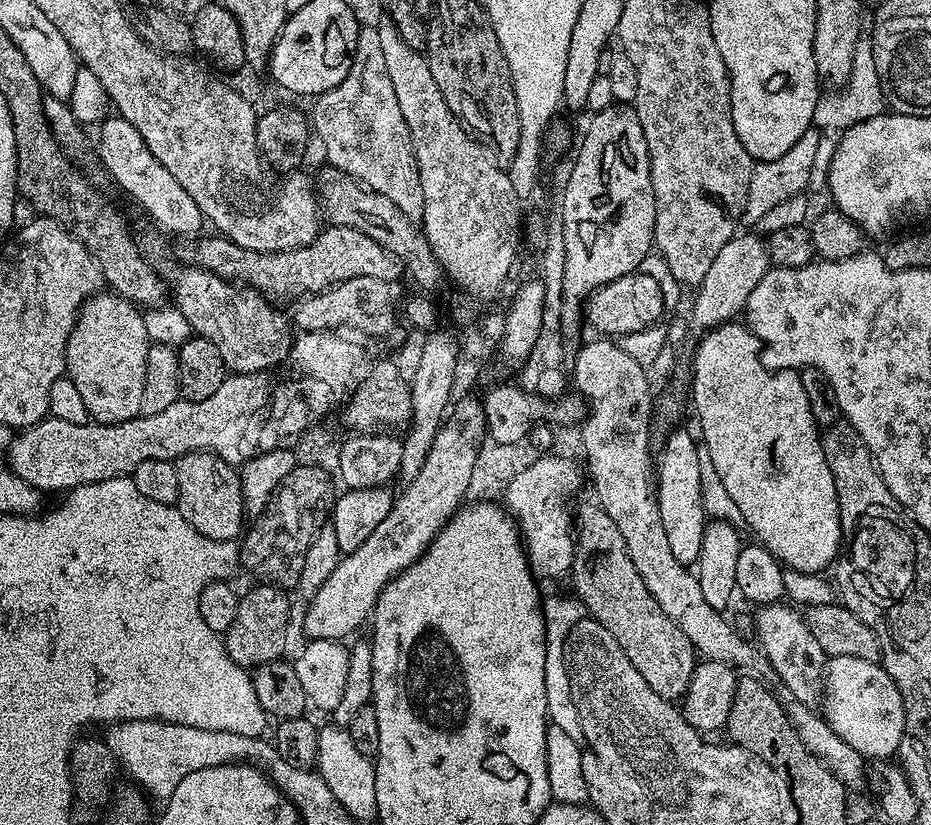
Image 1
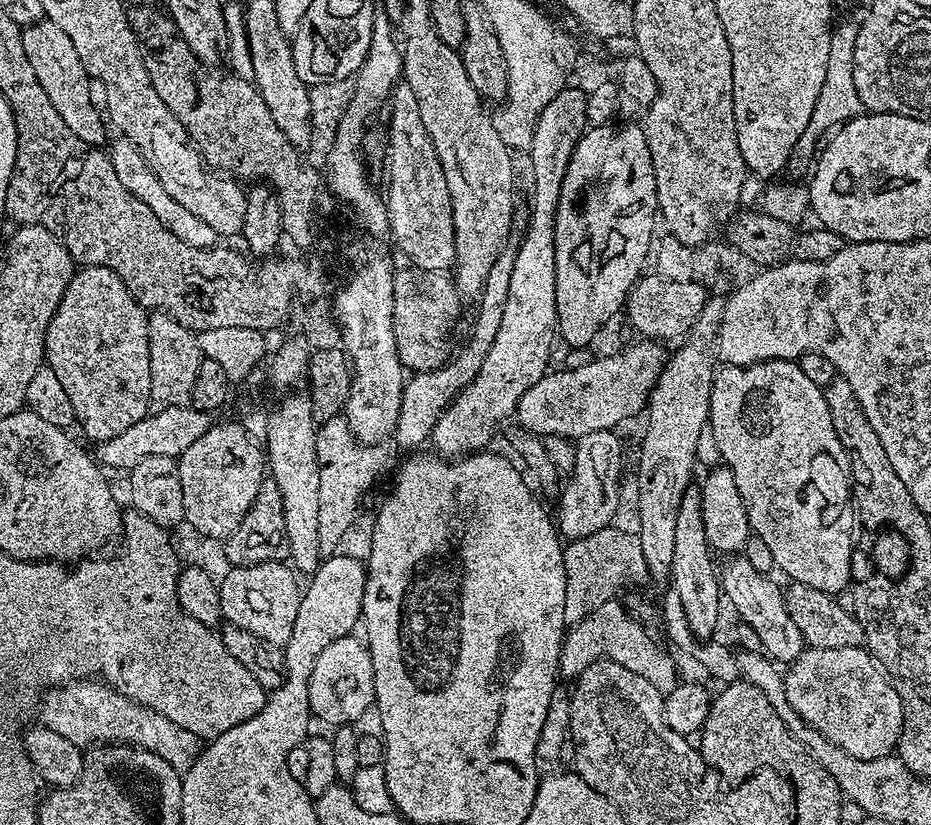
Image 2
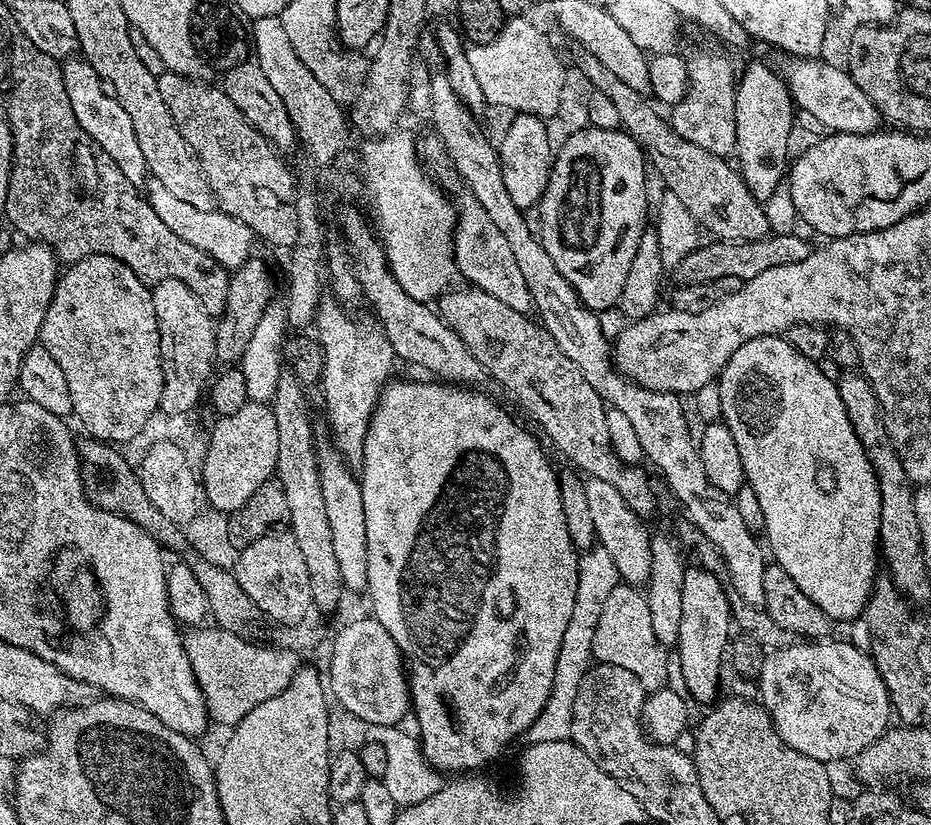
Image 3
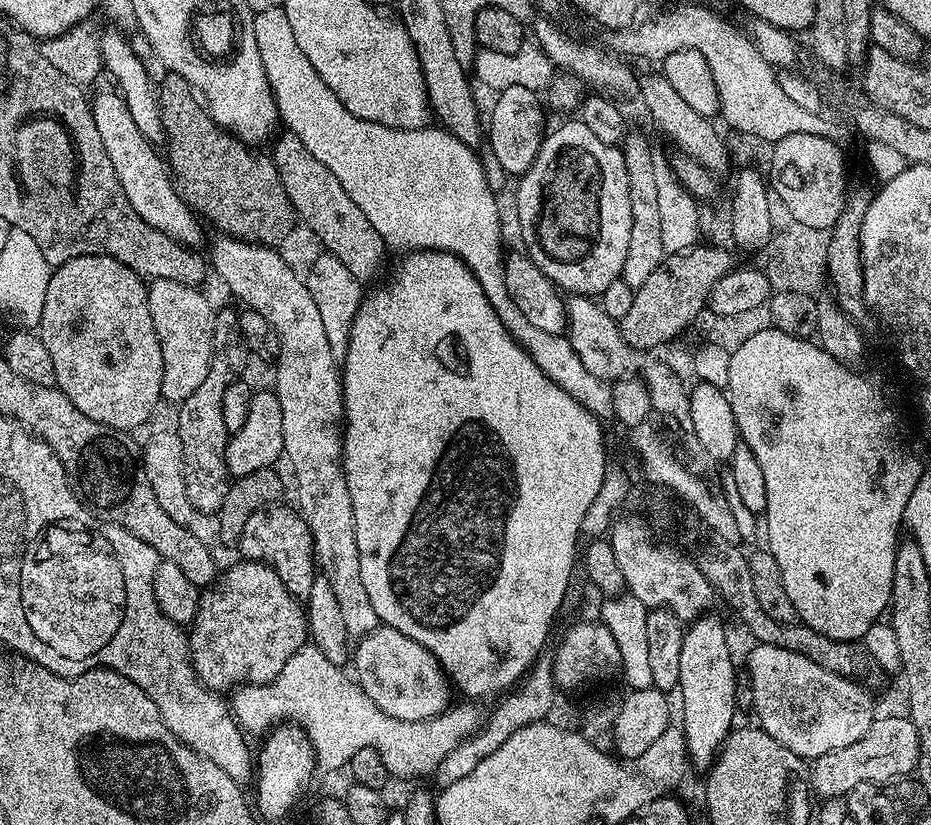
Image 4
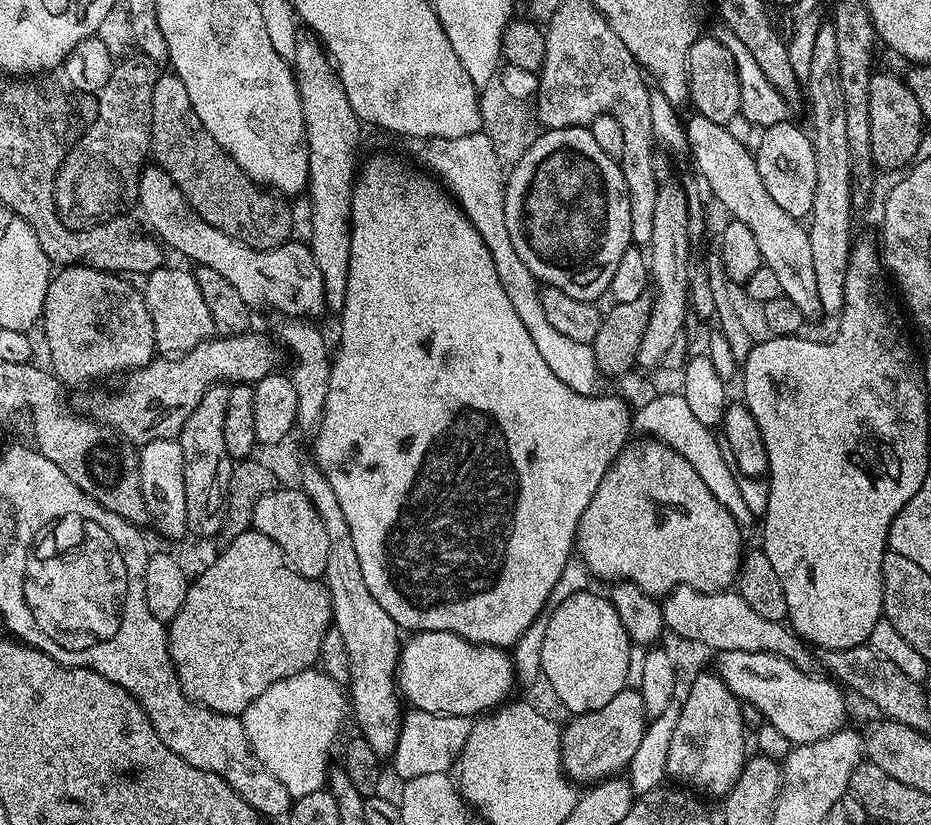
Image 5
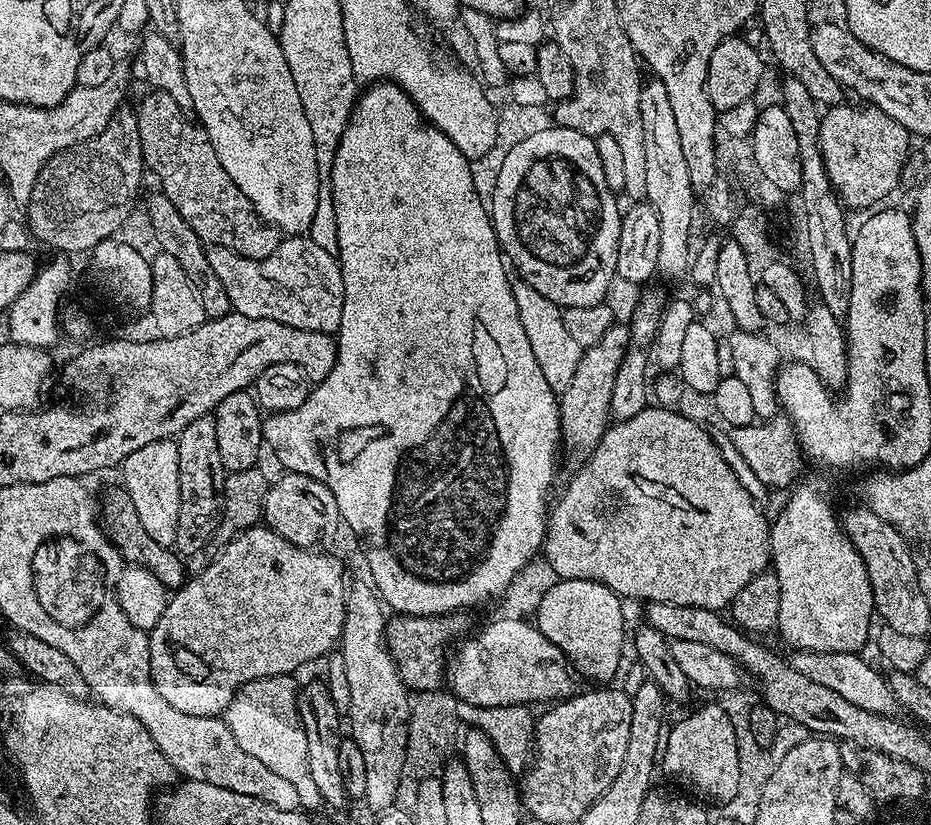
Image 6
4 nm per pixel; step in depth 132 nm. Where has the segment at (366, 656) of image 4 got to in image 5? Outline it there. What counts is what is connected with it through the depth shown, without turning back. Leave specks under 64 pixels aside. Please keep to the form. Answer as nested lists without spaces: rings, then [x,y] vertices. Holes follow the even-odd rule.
[[[446,630],[417,632],[409,637],[400,650],[398,692],[407,703],[409,700],[412,708],[439,716],[476,718],[509,699],[508,691],[514,685],[514,665],[505,649],[472,644]]]

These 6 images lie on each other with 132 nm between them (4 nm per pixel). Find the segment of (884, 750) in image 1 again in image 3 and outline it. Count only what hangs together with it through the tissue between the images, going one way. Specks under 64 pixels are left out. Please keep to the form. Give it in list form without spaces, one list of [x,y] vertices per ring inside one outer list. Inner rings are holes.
[[[792,642],[787,646],[777,647],[775,650],[769,651],[764,657],[764,665],[760,671],[760,679],[758,687],[760,687],[760,696],[758,695],[759,703],[764,705],[764,708],[770,714],[770,718],[774,722],[774,726],[778,730],[778,734],[782,738],[782,742],[786,742],[794,750],[798,750],[802,754],[806,754],[815,760],[823,760],[825,762],[833,762],[832,760],[844,760],[854,758],[866,746],[870,746],[878,739],[883,732],[887,732],[890,727],[888,715],[893,715],[894,709],[892,701],[888,698],[888,691],[884,685],[884,680],[878,674],[876,663],[873,662],[871,655],[867,651],[864,652],[860,648],[855,648],[852,644],[824,644],[828,642]]]

